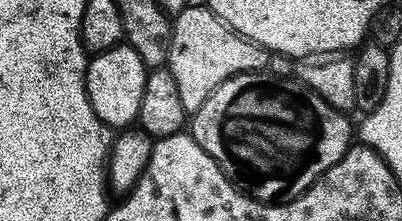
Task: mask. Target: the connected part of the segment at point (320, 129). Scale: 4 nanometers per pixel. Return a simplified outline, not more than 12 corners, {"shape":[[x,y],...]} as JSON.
{"shape":[[247,71],[190,134],[259,203],[306,193],[353,146],[345,112]]}

